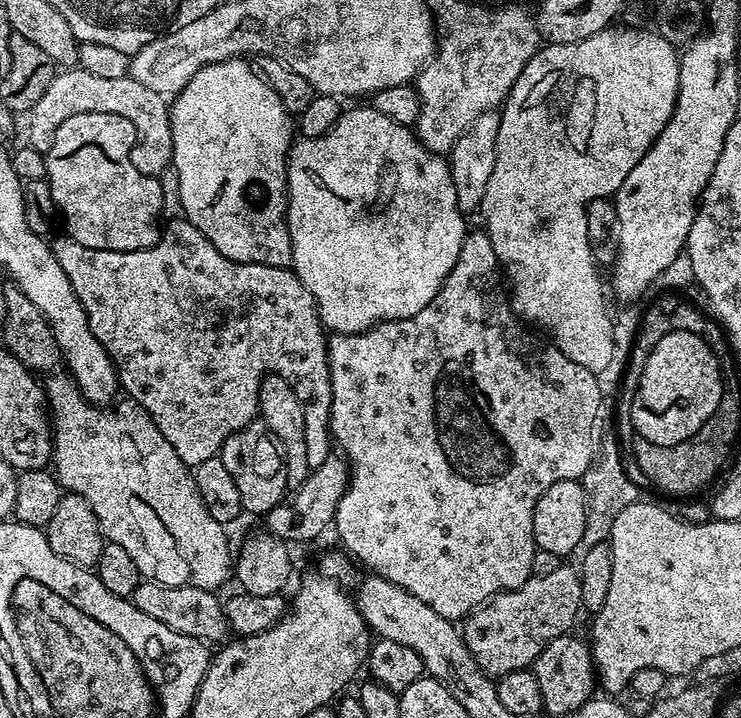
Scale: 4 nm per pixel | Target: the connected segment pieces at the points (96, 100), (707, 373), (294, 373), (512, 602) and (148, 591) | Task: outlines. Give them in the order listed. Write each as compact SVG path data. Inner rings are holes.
M79 66L57 71L50 86L46 86L46 94L42 94L42 98L38 98L38 102L32 107L31 112L27 113L27 143L34 150L47 154L54 130L58 130L58 126L62 126L62 122L66 122L66 118L74 118L74 114L122 114L122 118L134 122L136 131L134 159L137 170L147 176L159 178L164 171L172 167L172 127L170 126L169 105L166 103L165 97L154 94L154 90L142 86L142 82L134 82L134 78L130 74L122 78L97 78Z
M679 329L659 339L650 351L633 402L633 430L636 436L658 446L674 446L698 433L722 402L721 357L710 350L702 336Z
M183 218L169 219L163 225L160 241L142 250L94 250L90 246L82 246L82 242L74 242L67 234L53 239L51 246L54 258L58 258L58 266L66 270L66 278L70 278L70 286L74 286L74 294L96 288L96 296L100 296L100 312L104 312L104 316L96 316L96 324L90 324L90 330L96 328L94 338L102 342L112 365L116 367L119 387L123 391L125 388L132 395L129 397L148 411L158 430L162 430L162 438L174 446L174 454L178 454L178 458L189 466L219 456L226 470L230 470L230 478L234 478L238 486L245 513L253 512L263 517L274 506L281 504L288 483L282 449L263 427L244 428L252 419L257 419L260 411L260 383L265 376L275 374L289 382L296 381L296 378L308 384L306 404L310 409L313 437L329 435L332 397L326 329L320 322L320 311L310 290L302 286L296 273L278 266L234 262L218 254L207 238ZM100 264L124 264L124 268L132 268L128 276L140 276L140 264L204 264L204 268L200 268L200 280L196 280L192 272L168 268L168 272L160 272L160 276L164 276L164 280L160 280L160 288L156 288L156 280L152 280L148 288L100 288L100 284L92 284L92 276L100 280Z
M564 562L558 570L541 576L531 575L522 586L509 592L500 592L488 603L481 604L480 607L469 612L466 617L468 649L470 654L474 654L478 666L487 676L499 678L511 672L519 672L535 665L540 651L554 638L565 635L571 629L568 627L575 622L576 615L581 615L581 612L582 582L579 571L573 565L571 568L568 562Z
M141 579L130 599L134 606L138 606L138 610L142 610L142 614L170 626L170 630L178 630L178 634L186 634L216 646L230 636L224 605L221 597L216 595L215 591L198 586L162 586L153 580Z

